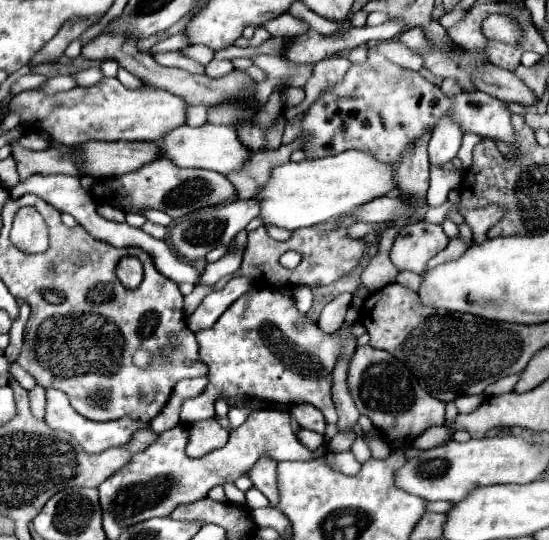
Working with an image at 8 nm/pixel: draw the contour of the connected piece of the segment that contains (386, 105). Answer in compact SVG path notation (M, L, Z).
M374 49L368 51L364 63L354 63L340 83L326 89L308 107L300 123L300 135L304 135L300 149L306 153L306 159L318 159L342 153L346 149L358 149L372 153L376 159L380 159L380 163L396 167L400 157L416 141L420 141L420 137L432 133L444 117L456 121L462 133L504 141L512 149L512 157L506 157L510 163L516 163L522 157L522 149L516 141L516 131L510 123L510 111L506 109L504 101L482 91L464 91L456 97L448 97L440 85L430 83L418 71L404 69L388 61Z

